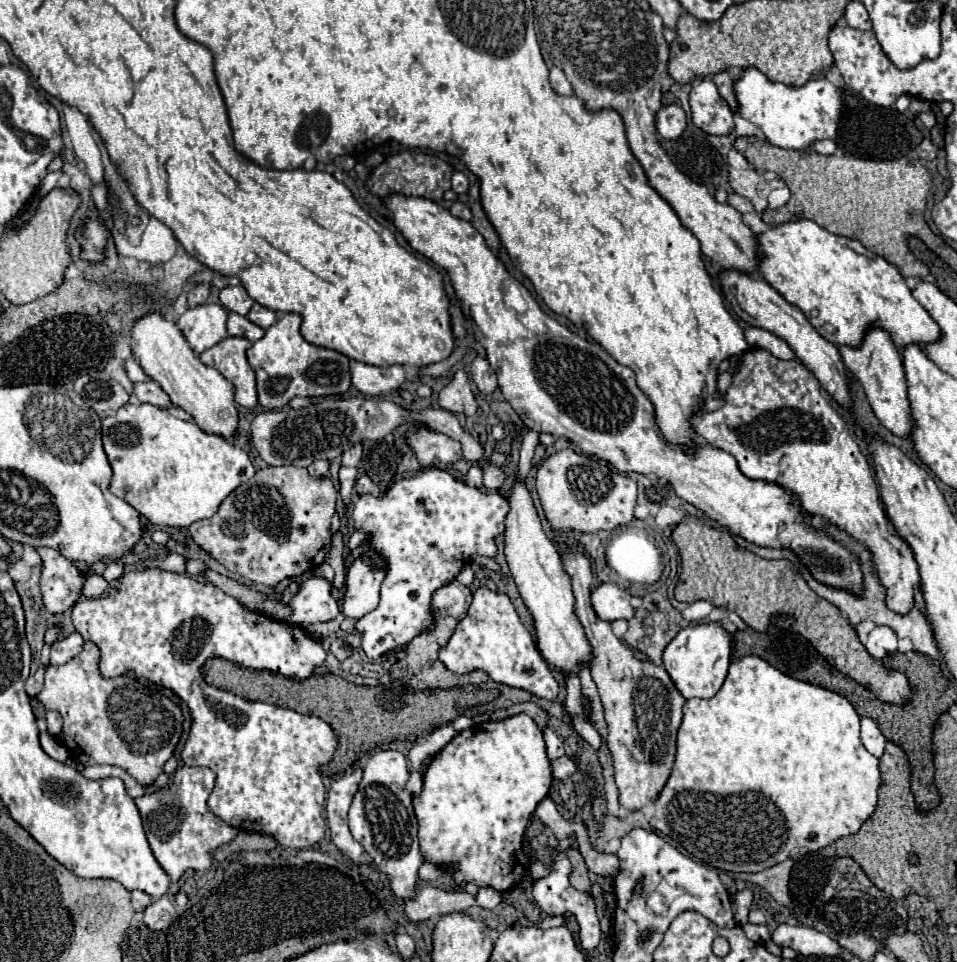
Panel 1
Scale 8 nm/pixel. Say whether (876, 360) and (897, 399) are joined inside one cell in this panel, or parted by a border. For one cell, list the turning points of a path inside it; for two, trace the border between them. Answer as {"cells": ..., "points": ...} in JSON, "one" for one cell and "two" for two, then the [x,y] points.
{"cells":"one","points":[[882,378],[895,391]]}

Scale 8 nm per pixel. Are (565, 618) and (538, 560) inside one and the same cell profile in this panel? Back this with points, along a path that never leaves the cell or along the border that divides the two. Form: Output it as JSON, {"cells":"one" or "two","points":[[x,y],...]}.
{"cells":"one","points":[[541,575]]}

